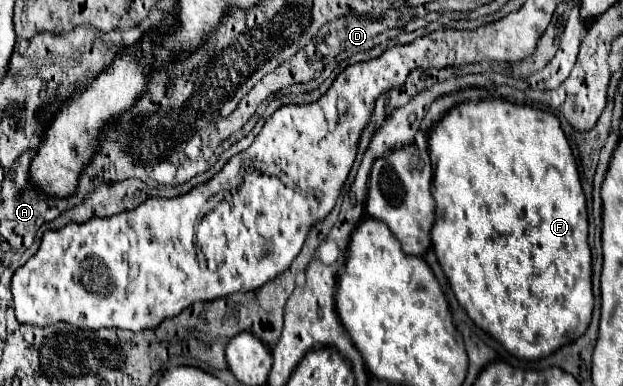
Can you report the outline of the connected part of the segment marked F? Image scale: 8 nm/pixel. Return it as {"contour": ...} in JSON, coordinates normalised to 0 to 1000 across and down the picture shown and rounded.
{"contour":[[[782,254],[766,264],[743,264],[727,275],[689,342],[689,404],[695,425],[695,477],[692,503],[698,518],[698,580],[692,591],[692,627],[701,658],[701,674],[721,720],[721,736],[730,756],[730,772],[753,813],[753,824],[782,865],[788,865],[801,891],[807,891],[823,922],[839,933],[862,933],[881,922],[894,902],[907,896],[900,886],[920,886],[939,865],[949,808],[952,808],[952,762],[949,762],[949,653],[942,632],[942,534],[933,487],[933,461],[926,425],[917,394],[917,378],[900,337],[900,321],[891,295],[859,285],[852,275],[836,275],[807,254]]]}

